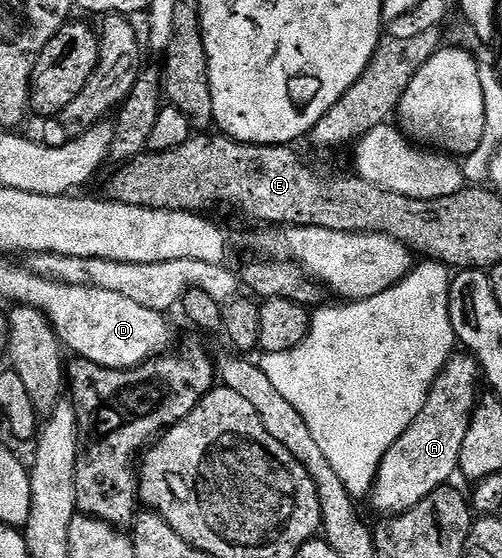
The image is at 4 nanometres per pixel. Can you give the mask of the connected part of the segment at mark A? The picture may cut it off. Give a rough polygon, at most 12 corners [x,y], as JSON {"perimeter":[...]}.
{"perimeter":[[453,353],[380,461],[380,516],[449,485],[482,371]]}

